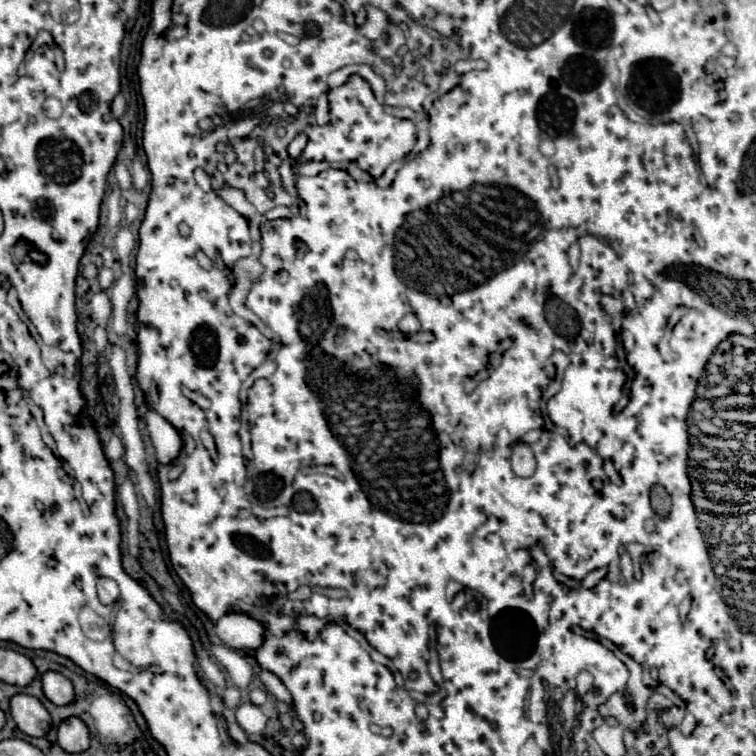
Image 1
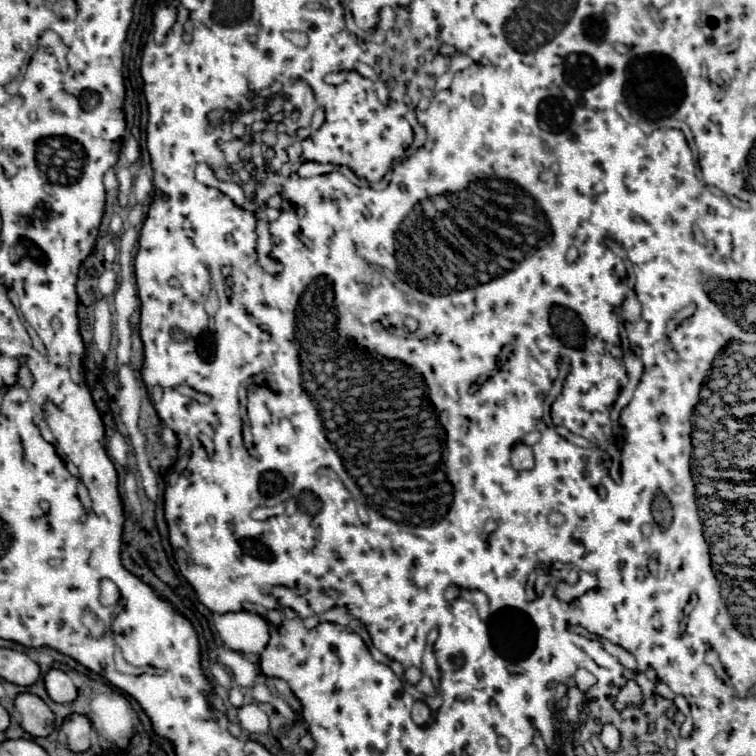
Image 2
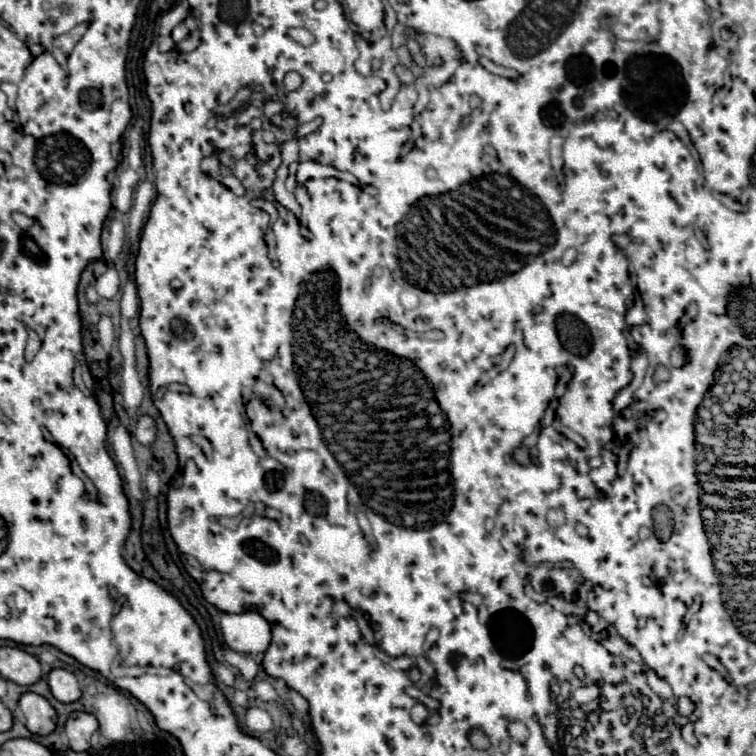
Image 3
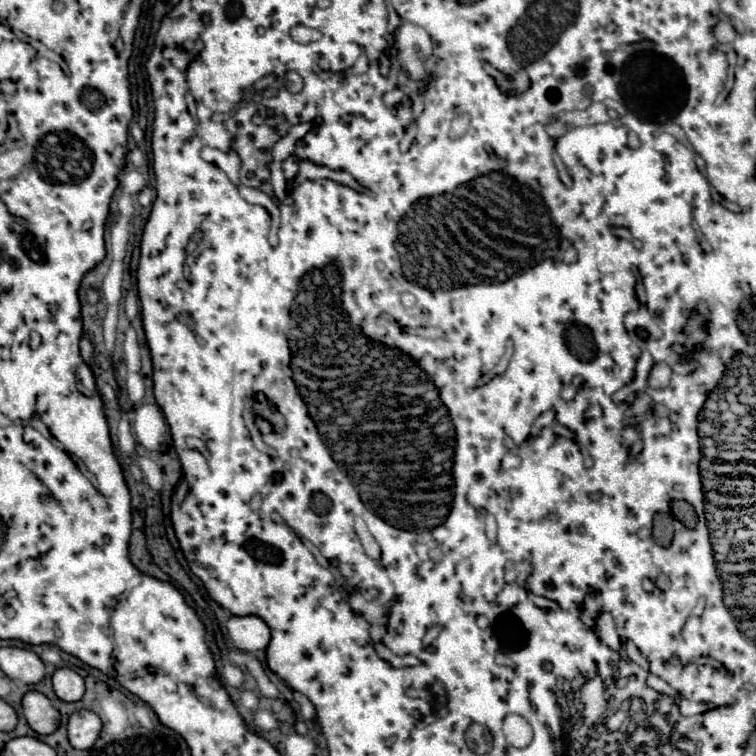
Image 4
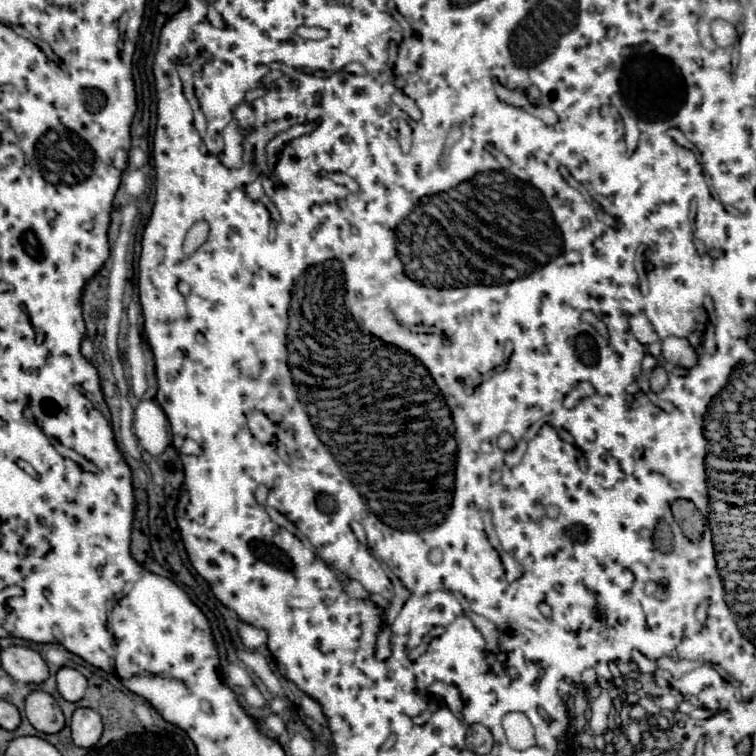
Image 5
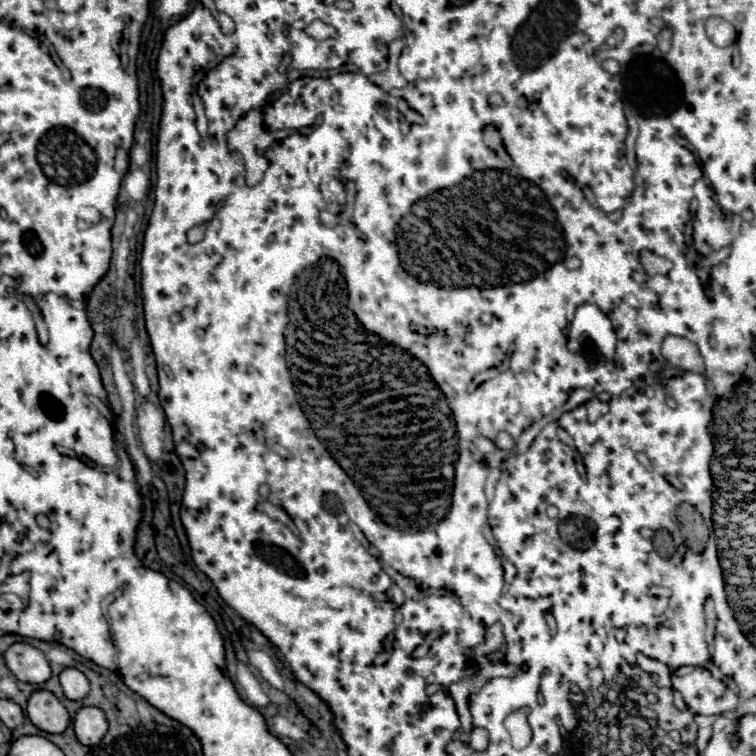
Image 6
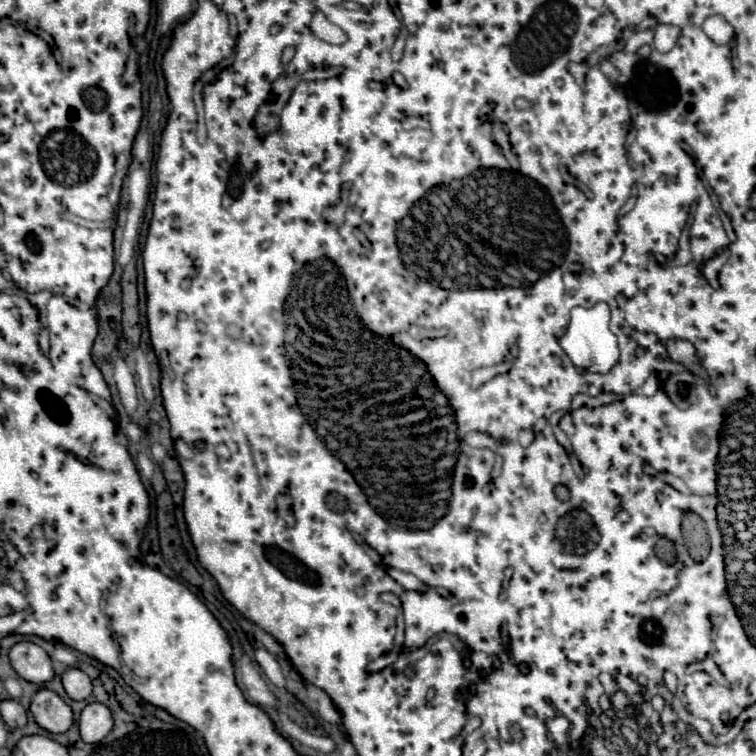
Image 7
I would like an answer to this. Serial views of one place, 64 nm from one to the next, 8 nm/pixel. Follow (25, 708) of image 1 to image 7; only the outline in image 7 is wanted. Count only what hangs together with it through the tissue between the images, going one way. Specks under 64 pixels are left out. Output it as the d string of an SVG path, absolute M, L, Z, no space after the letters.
M42 688L36 692L30 704L30 712L34 720L52 734L66 732L74 722L72 708L56 692L48 688Z

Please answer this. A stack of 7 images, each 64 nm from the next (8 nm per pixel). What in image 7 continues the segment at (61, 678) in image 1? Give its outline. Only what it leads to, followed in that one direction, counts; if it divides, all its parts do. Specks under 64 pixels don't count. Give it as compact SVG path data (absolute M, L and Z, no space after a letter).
M68 668L62 674L62 684L64 684L64 690L68 692L68 696L72 700L84 700L92 692L92 682L90 682L88 674L84 674L78 668Z

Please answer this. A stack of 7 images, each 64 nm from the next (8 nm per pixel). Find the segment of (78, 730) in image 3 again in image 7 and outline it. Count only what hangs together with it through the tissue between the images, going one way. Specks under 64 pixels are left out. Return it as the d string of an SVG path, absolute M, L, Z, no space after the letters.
M100 702L88 704L80 714L80 736L84 742L100 742L114 726L114 718L108 706Z

